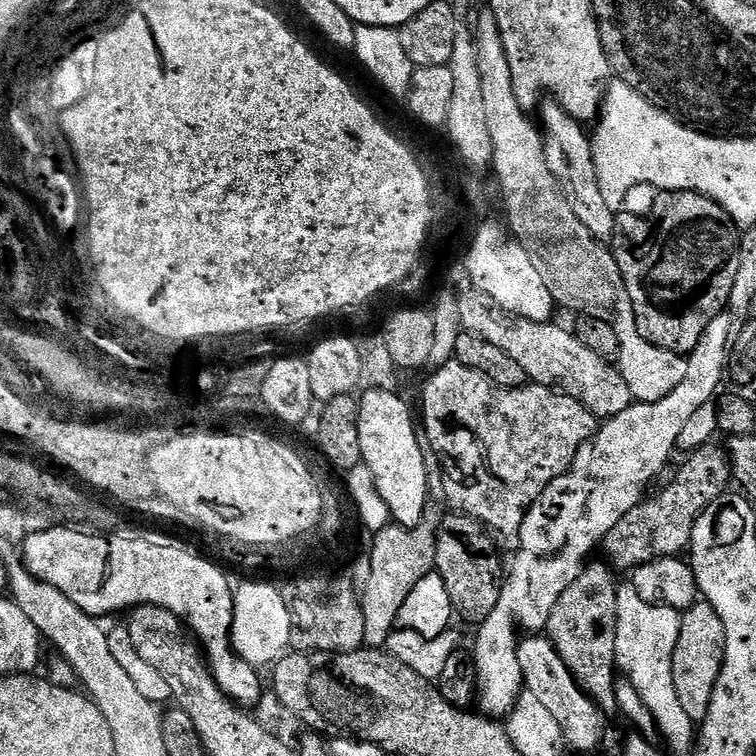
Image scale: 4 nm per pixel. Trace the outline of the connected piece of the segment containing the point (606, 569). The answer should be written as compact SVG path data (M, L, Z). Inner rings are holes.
M589 563L579 578L570 586L560 598L553 612L549 616L546 635L558 650L562 662L572 671L577 682L582 686L588 684L615 685L618 680L616 667L616 615L618 614L618 580L615 580L613 569L607 563Z

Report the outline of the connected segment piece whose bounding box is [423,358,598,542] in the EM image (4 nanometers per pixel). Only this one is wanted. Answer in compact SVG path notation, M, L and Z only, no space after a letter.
M455 358L449 359L449 364L444 364L428 381L424 384L424 432L426 444L436 451L436 456L440 459L440 468L444 471L444 496L453 504L457 513L471 516L473 520L479 522L485 529L491 530L497 537L512 542L520 539L520 523L527 510L547 490L552 482L572 466L572 460L578 454L578 448L584 442L595 435L598 429L598 420L592 415L586 406L580 404L573 397L561 394L559 391L543 388L541 384L529 383L522 388L499 388L490 378L486 378L481 372L470 370L466 366L459 364Z

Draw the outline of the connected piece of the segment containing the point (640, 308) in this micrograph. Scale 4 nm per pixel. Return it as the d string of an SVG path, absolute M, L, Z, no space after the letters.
M659 191L652 204L652 224L648 225L644 222L636 223L628 233L618 232L612 239L614 258L619 264L620 270L622 270L625 285L627 286L628 299L630 301L630 311L635 318L635 324L638 326L640 336L649 340L655 348L665 348L667 352L678 352L681 354L691 354L695 350L695 347L699 344L699 339L702 338L706 332L706 328L710 326L710 322L714 321L714 318L723 313L725 309L729 307L729 293L712 292L715 288L720 288L729 283L730 276L724 271L728 267L733 267L734 261L738 256L738 228L733 223L731 217L725 212L724 207L721 204L717 204L715 200L712 200L708 196L702 196L698 193L688 191Z

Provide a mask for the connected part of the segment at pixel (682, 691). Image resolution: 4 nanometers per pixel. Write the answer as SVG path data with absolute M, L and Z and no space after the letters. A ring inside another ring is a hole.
M697 602L683 613L680 621L680 637L674 650L674 684L682 706L691 709L692 704L707 701L711 697L716 679L720 676L720 667L724 665L724 628L722 618L712 605Z

